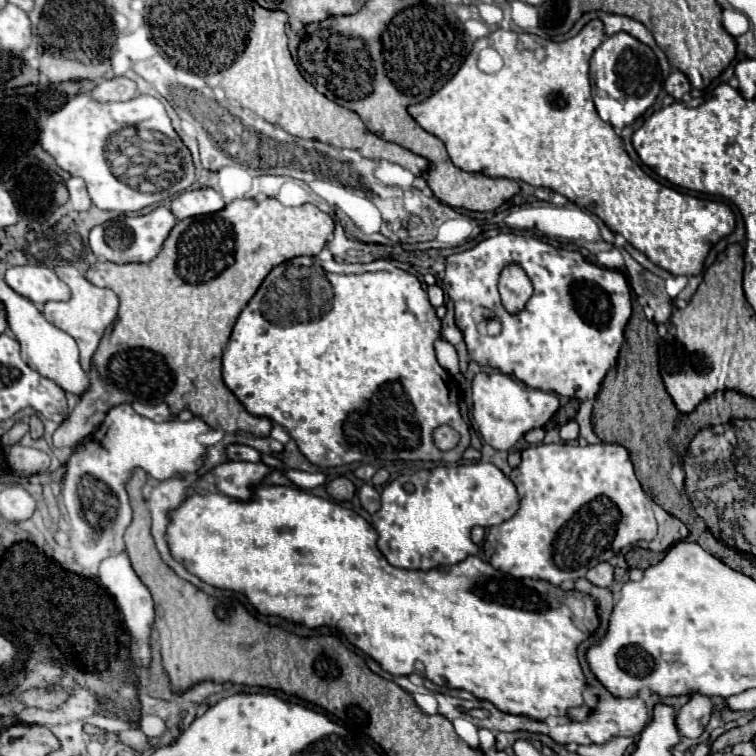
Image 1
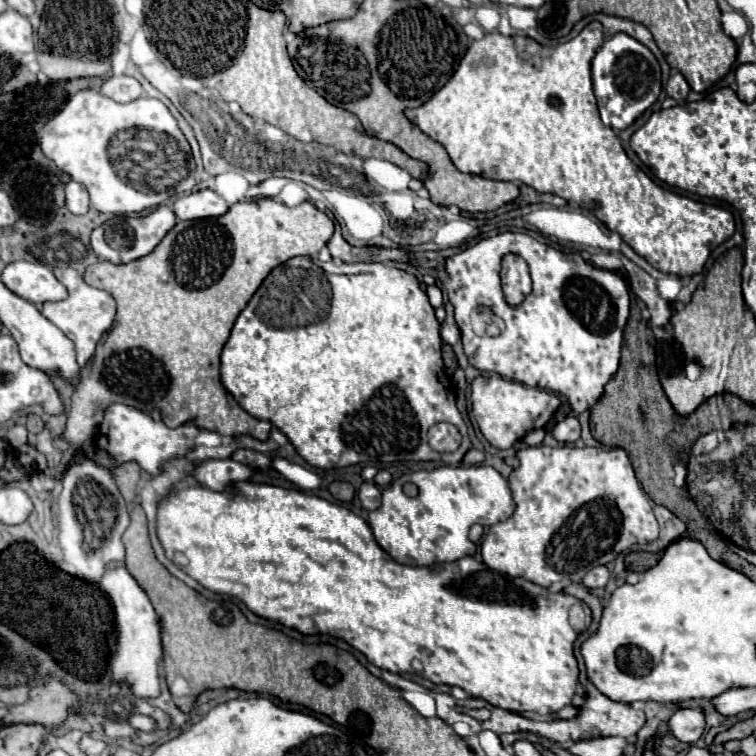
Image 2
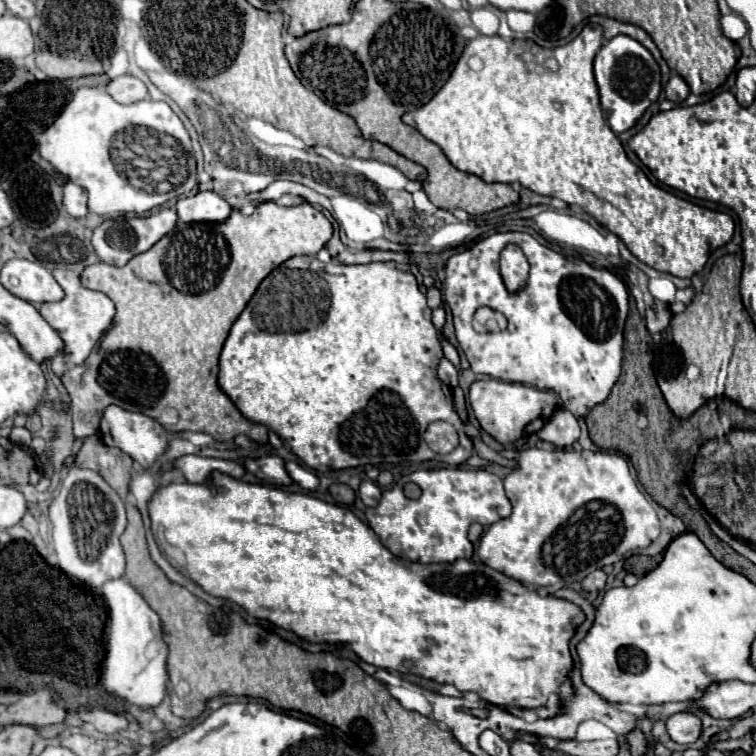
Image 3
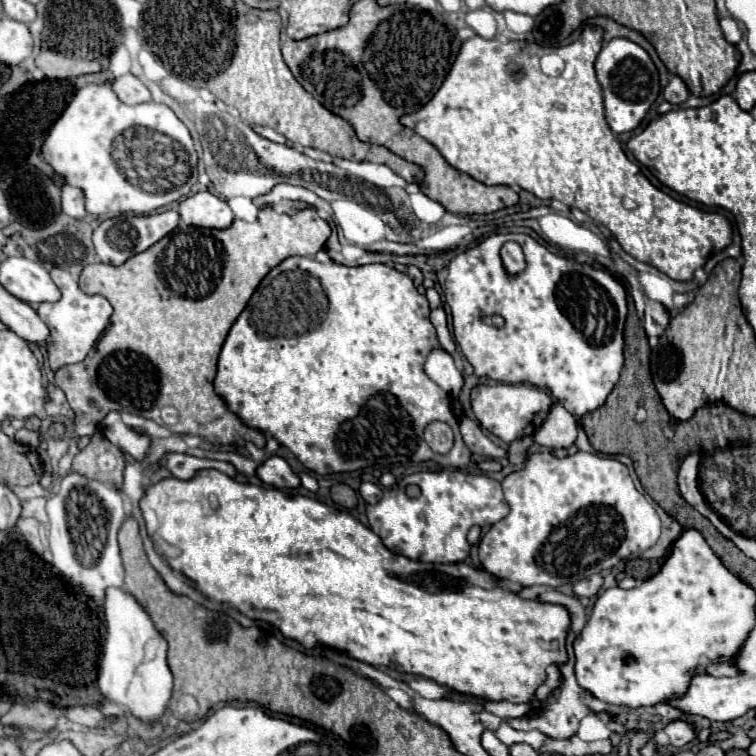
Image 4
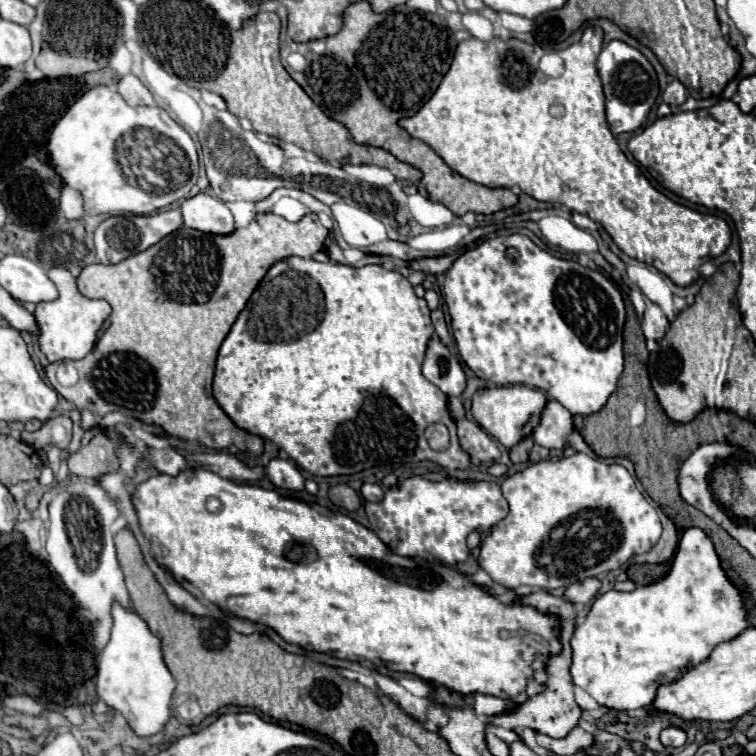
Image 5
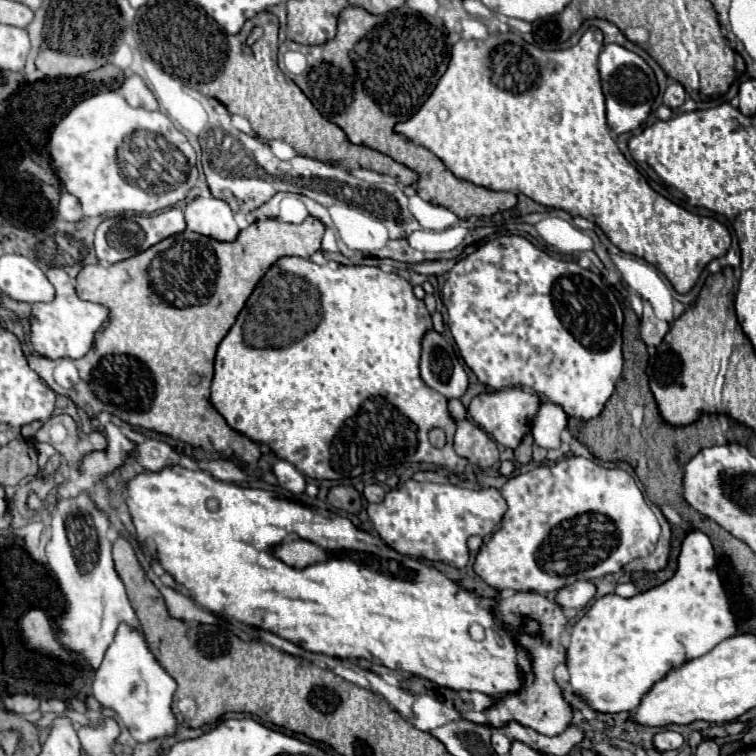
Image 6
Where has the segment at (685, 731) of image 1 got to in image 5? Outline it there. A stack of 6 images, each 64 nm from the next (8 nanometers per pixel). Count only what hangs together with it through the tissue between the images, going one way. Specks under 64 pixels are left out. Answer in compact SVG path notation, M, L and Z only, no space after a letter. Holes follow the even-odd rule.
M666 728L660 732L660 742L664 746L674 746L680 748L686 744L686 734L680 728Z

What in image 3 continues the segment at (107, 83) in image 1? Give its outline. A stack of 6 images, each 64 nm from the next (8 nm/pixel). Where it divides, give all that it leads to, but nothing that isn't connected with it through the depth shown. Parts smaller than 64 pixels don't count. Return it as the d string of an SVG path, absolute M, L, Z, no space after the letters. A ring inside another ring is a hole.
M128 74L112 78L110 84L106 86L106 90L120 104L134 104L134 102L140 102L140 100L148 98L148 88L144 86L144 82L134 78L134 76L128 76Z

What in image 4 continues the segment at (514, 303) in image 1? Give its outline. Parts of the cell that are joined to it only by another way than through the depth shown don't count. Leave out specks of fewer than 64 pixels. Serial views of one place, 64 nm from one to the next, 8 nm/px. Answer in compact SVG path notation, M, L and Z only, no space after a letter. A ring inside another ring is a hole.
M508 242L504 248L502 248L502 262L506 266L506 270L510 274L514 272L520 272L526 264L524 264L524 256L522 256L522 248L514 242Z

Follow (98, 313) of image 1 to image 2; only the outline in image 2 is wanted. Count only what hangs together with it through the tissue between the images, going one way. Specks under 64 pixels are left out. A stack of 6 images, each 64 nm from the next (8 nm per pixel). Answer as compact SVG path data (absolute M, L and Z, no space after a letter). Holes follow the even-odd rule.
M54 268L54 276L66 286L68 298L62 302L46 302L42 314L74 342L78 366L84 366L94 354L94 348L102 338L102 334L112 326L116 314L116 302L108 292L88 286L74 268Z

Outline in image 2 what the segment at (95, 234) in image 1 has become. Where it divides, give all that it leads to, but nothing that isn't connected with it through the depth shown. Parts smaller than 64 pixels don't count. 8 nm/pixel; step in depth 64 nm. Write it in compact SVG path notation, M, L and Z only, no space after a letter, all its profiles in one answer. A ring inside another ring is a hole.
M158 206L148 216L116 216L104 222L102 226L94 228L92 248L100 260L112 264L128 264L136 258L150 254L158 246L158 242L174 228L174 224L176 224L176 214L170 206Z

